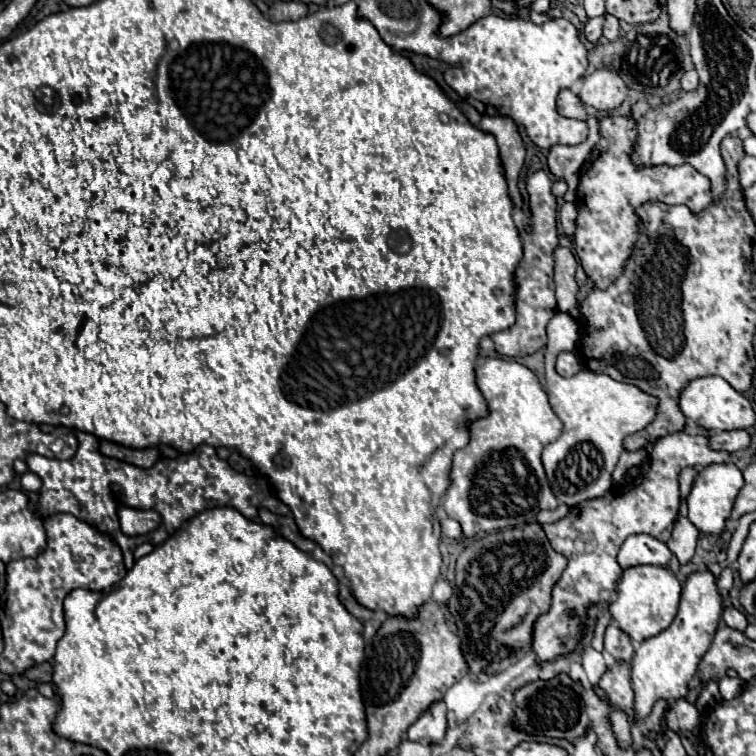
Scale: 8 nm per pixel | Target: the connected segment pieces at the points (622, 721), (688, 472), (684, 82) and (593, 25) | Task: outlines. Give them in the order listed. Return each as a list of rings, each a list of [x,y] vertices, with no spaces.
[[[611,709],[611,713],[609,713],[609,721],[611,721],[613,731],[615,731],[615,735],[617,735],[621,747],[629,747],[632,739],[627,715],[618,709]]]
[[[685,469],[685,471],[681,471],[679,473],[679,489],[681,489],[681,499],[685,499],[687,495],[689,495],[689,489],[691,489],[691,485],[693,485],[693,479],[695,479],[695,469]]]
[[[695,69],[687,71],[687,73],[681,77],[681,89],[683,89],[683,91],[693,91],[693,89],[697,87],[697,83],[699,83],[699,77],[697,77],[697,71],[695,71]]]
[[[595,17],[595,19],[589,19],[587,25],[585,25],[585,37],[589,43],[597,43],[599,37],[601,37],[601,27],[603,27],[603,17]]]

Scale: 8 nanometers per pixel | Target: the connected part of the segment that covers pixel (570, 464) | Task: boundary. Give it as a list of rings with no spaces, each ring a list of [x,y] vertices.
[[[545,353],[545,359],[547,359],[545,361],[545,367],[547,367],[545,391],[553,411],[565,425],[559,439],[549,443],[543,449],[541,459],[543,459],[543,467],[545,467],[547,481],[553,495],[557,497],[559,503],[573,507],[585,499],[601,497],[613,487],[611,473],[623,451],[623,439],[629,433],[637,433],[645,429],[653,421],[657,399],[637,391],[637,387],[633,385],[613,381],[607,375],[593,375],[591,371],[579,371],[567,381],[575,381],[583,387],[595,385],[595,393],[589,389],[583,389],[583,393],[573,391],[573,387],[569,387],[569,383],[565,381],[565,377],[559,377],[555,369],[549,367],[549,361],[553,361],[553,357]]]

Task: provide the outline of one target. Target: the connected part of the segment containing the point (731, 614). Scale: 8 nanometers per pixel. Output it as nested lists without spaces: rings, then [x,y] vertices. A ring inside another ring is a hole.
[[[725,607],[725,611],[723,611],[723,621],[729,625],[729,627],[733,627],[733,629],[739,629],[739,631],[745,631],[745,627],[747,627],[747,619],[745,619],[745,615],[739,611],[739,609],[735,609],[735,607]]]

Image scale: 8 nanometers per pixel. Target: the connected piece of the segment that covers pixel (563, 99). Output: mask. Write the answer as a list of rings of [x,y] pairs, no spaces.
[[[569,89],[561,91],[557,97],[557,111],[563,117],[571,117],[571,119],[587,119],[585,107],[581,107],[581,101],[577,95],[573,95]]]

